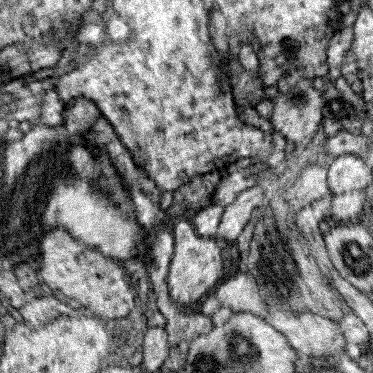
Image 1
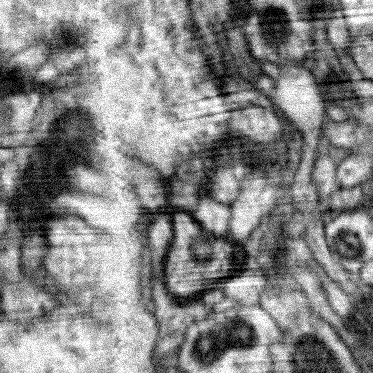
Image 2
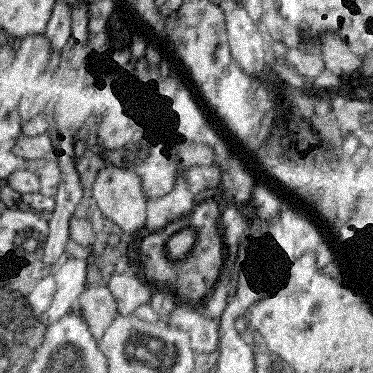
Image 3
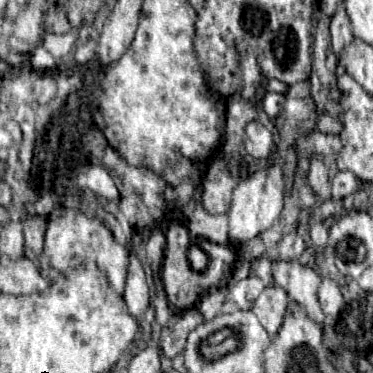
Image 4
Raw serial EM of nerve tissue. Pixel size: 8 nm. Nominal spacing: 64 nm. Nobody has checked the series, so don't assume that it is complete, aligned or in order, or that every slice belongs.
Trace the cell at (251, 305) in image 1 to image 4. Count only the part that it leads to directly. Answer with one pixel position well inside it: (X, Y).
(246, 292)

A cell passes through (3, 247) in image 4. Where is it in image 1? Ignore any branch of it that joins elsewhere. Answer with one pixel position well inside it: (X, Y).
(14, 295)

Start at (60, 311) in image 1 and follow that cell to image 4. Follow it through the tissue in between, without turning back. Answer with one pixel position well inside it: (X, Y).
(19, 276)

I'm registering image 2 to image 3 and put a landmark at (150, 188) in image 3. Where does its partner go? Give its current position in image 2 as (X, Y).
(229, 192)

